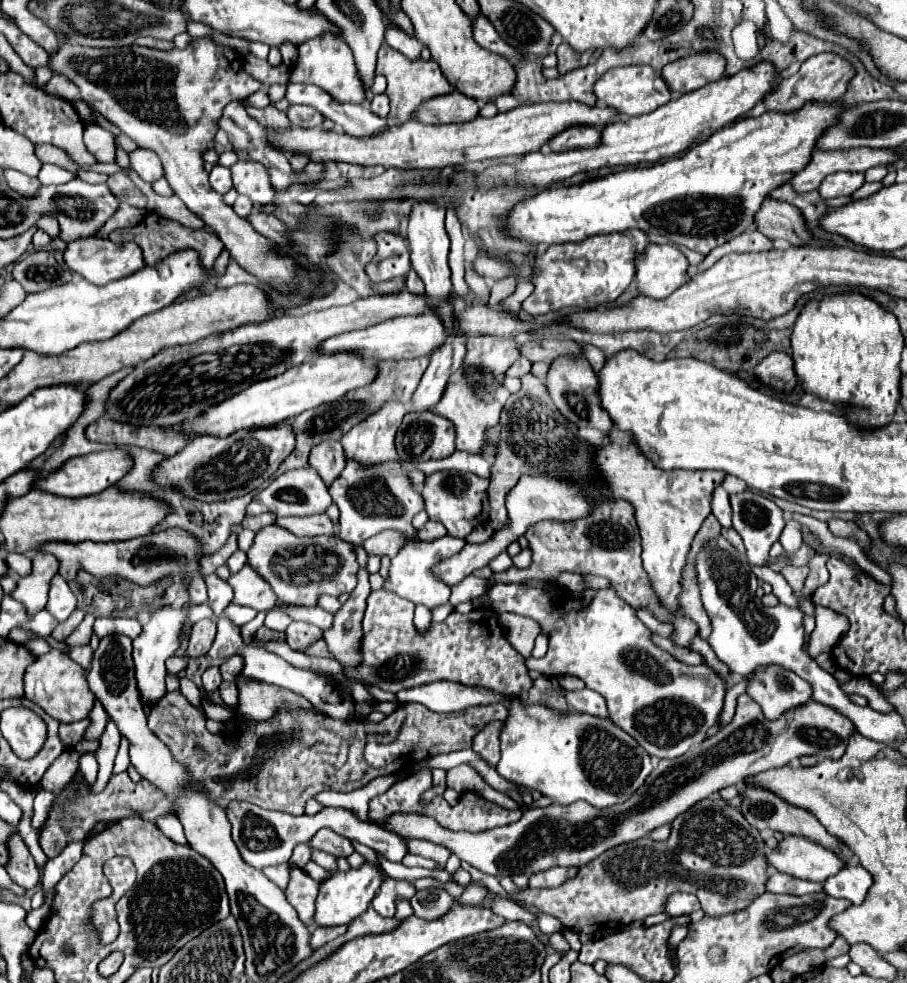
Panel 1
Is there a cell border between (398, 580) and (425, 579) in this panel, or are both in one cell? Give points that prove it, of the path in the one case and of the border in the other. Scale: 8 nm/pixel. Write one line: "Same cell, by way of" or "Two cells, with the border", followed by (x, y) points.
Same cell, by way of (412, 580)

